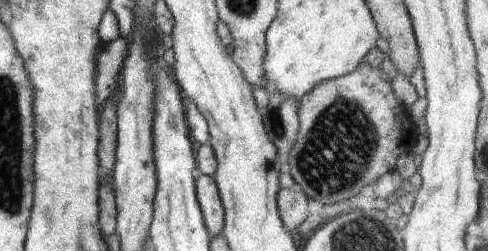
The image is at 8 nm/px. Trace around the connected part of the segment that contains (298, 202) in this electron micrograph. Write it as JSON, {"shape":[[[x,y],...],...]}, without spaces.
{"shape":[[[282,188],[278,192],[278,213],[280,219],[286,228],[286,231],[296,232],[298,226],[302,226],[302,222],[306,222],[308,218],[308,198],[299,189]]]}

